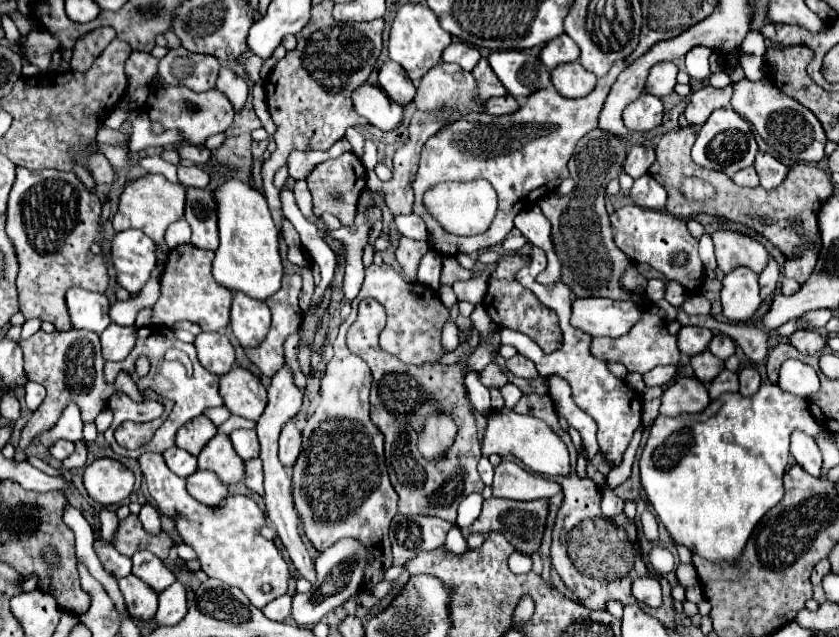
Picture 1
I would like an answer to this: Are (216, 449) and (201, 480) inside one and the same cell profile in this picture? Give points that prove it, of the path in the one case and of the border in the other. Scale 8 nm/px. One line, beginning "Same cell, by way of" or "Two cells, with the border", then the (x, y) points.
Two cells, with the border (198, 470), (212, 471), (213, 473), (215, 473), (215, 475), (217, 475), (217, 477), (219, 477), (219, 479), (225, 485), (228, 485), (231, 488)

